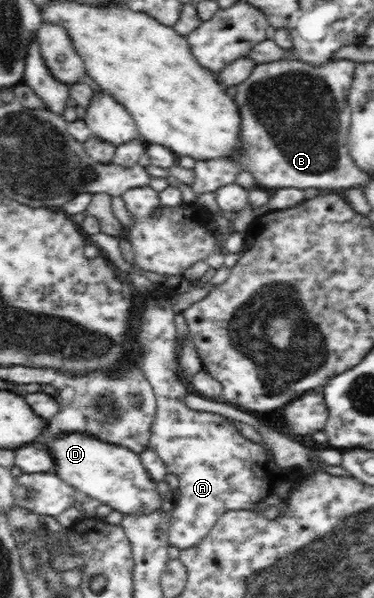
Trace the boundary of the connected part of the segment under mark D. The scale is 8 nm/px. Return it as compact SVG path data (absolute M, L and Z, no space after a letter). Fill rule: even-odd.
M45 429L38 439L43 442L52 458L54 472L77 491L98 499L100 503L109 505L121 515L125 512L144 514L161 508L163 499L157 492L156 483L151 480L149 472L145 471L138 453L107 443L89 432L77 430L61 432L55 436L49 429Z

